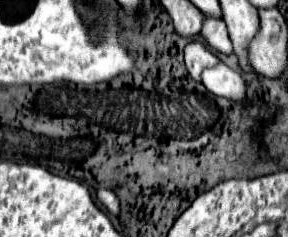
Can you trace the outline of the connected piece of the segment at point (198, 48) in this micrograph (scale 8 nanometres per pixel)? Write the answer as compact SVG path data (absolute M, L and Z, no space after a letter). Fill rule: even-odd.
M194 40L186 46L184 50L184 58L186 58L186 68L190 72L190 76L194 76L196 82L200 82L200 72L206 66L218 64L218 58L210 52L210 48L202 42L202 40Z

